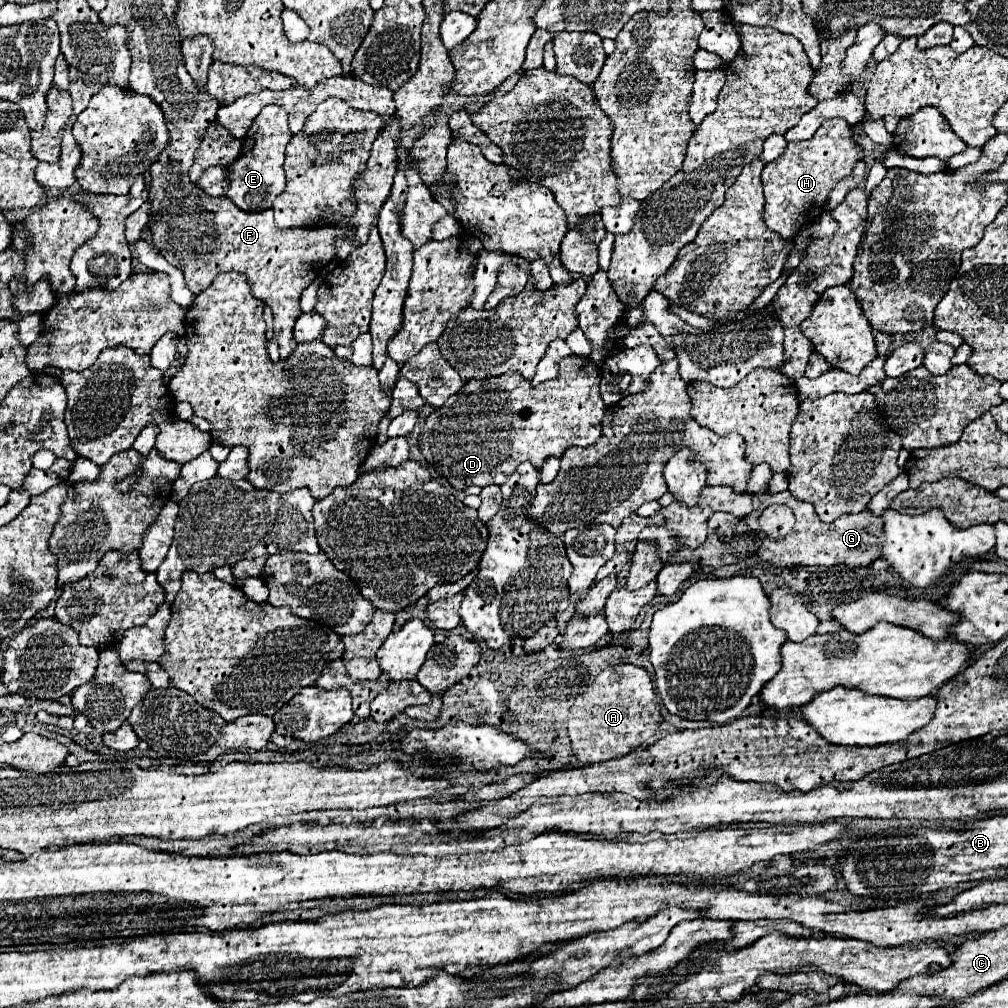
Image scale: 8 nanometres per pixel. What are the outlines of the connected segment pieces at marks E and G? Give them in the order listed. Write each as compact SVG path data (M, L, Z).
M267 105L253 125L249 127L245 139L243 139L243 151L235 163L229 165L229 189L225 197L233 199L237 207L243 211L265 211L273 207L273 201L279 193L283 193L285 187L285 147L291 139L291 131L287 127L287 111L279 105Z
M791 495L785 499L785 505L791 507L795 515L795 527L791 533L779 541L765 541L765 561L779 565L779 567L789 567L789 565L823 565L823 567L833 567L833 565L847 565L847 567L867 567L875 559L879 559L879 535L883 535L883 517L873 515L869 509L857 513L857 515L843 515L833 523L821 523L815 515L815 509L807 501L793 499Z

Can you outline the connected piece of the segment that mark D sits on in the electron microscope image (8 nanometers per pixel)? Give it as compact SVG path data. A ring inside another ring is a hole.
M569 355L559 363L559 375L537 387L523 379L519 373L503 373L489 379L467 381L459 393L451 395L447 403L435 409L423 427L419 437L419 449L425 461L445 477L455 489L465 489L469 485L503 485L519 463L531 461L541 467L547 457L561 457L569 447L587 447L601 437L601 419L605 415L605 403L601 399L599 383L601 369L589 359L579 355Z

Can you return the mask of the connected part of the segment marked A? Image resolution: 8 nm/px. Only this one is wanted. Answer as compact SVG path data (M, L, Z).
M615 665L603 669L595 677L595 681L575 697L575 705L569 711L569 737L573 753L579 759L577 767L609 761L631 753L635 747L641 747L645 741L649 741L659 731L659 725L661 725L661 703L657 699L649 673L643 667L635 665Z

